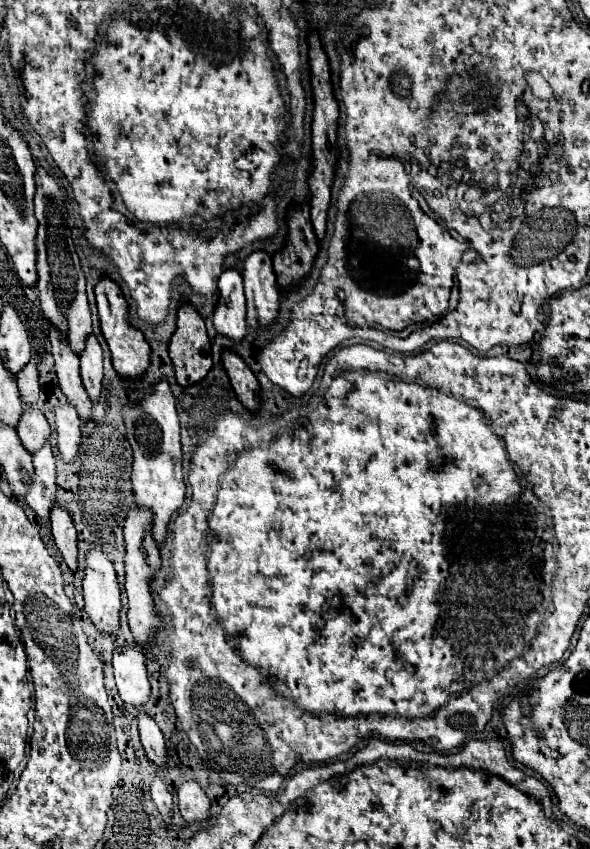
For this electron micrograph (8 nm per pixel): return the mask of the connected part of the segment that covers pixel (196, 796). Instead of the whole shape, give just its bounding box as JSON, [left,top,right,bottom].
[178,780,210,822]

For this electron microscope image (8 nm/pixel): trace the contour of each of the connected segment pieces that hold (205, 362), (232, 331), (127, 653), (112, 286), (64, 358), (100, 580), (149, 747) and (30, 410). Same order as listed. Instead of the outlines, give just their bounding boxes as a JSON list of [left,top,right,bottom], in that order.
[[170,302,212,386],[214,268,246,340],[114,646,150,706],[94,276,150,378],[50,332,92,420],[84,544,120,632],[138,710,166,764],[16,404,50,452]]

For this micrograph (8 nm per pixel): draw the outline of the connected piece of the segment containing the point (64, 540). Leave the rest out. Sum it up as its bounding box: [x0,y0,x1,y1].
[50,504,76,570]

